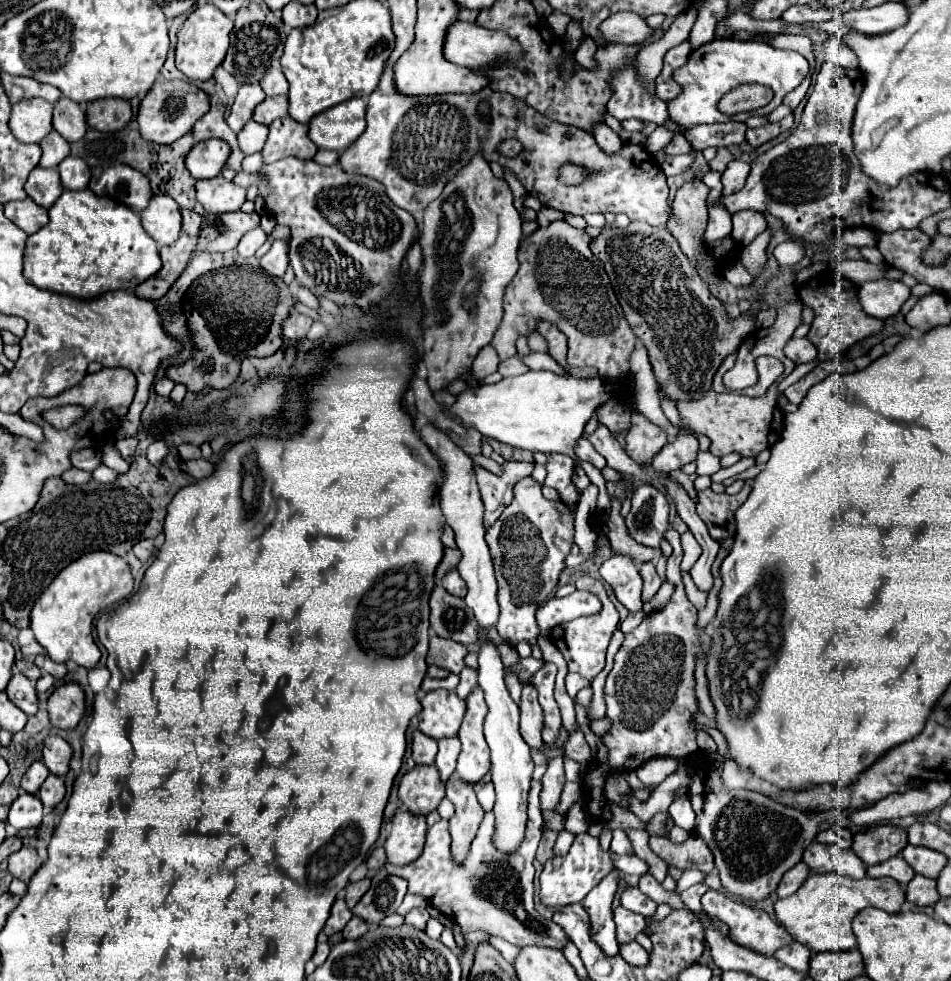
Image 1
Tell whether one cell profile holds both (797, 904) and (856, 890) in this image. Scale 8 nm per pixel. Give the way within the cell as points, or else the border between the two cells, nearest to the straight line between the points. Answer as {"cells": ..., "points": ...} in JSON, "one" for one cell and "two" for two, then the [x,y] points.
{"cells":"one","points":[[807,906],[827,895]]}

